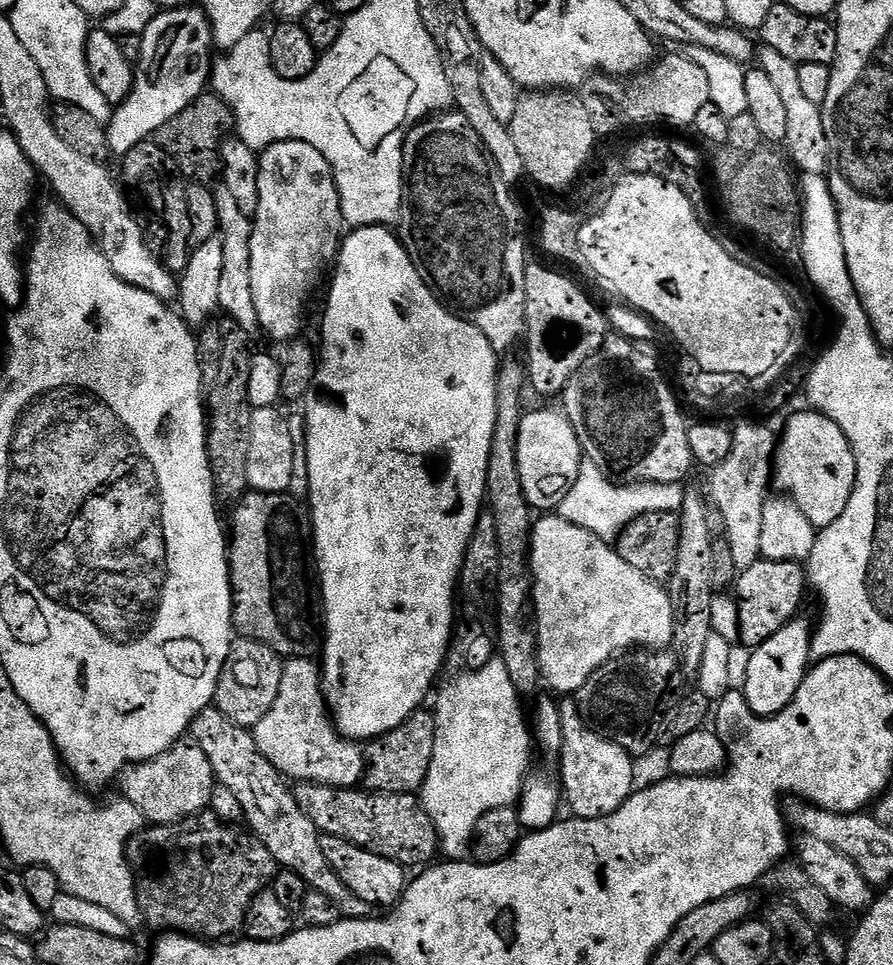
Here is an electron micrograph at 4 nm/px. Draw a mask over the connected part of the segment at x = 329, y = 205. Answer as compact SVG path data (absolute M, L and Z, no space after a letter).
M280 140L276 144L265 148L259 153L260 169L258 170L258 210L252 222L252 237L250 238L250 290L254 293L254 310L258 310L258 322L260 332L268 335L272 342L283 342L293 340L301 335L300 323L304 320L304 307L308 304L308 295L312 292L312 287L320 280L320 275L324 272L324 267L331 265L335 261L342 243L342 209L340 207L340 191L336 185L336 179L332 173L330 162L301 140Z

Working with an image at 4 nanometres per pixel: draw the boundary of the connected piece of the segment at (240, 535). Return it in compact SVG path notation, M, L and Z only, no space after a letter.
M279 492L244 493L235 501L230 524L228 574L232 577L232 626L245 640L257 640L281 658L312 658L321 651L324 634L324 594L320 591L314 555L312 514L307 503Z

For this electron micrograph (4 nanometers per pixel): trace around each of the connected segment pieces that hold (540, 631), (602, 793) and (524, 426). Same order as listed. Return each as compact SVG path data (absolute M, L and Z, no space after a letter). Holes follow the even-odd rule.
M544 514L532 526L532 550L528 562L532 570L530 611L536 625L536 645L540 678L556 692L575 694L608 660L625 650L664 650L672 643L674 614L668 589L661 581L646 578L630 562L622 562L607 539L587 532L559 514Z
M575 703L560 704L562 718L562 750L558 757L560 772L558 780L562 785L562 800L577 820L606 818L614 814L631 798L636 780L634 757L622 746L610 742L598 734L582 718ZM633 783L633 784L632 784Z
M525 411L518 430L518 474L522 474L522 490L526 490L526 498L533 509L559 509L574 482L578 482L581 459L580 440L563 411Z

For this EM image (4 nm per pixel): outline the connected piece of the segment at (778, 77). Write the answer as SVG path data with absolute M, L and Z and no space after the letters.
M761 47L758 52L758 66L762 70L766 70L766 74L774 81L783 99L787 119L786 138L783 147L788 148L789 153L787 152L787 155L790 157L791 163L801 173L827 173L830 157L828 143L826 142L826 126L822 126L820 105L810 102L801 89L798 70L796 69L797 64L782 58L782 54L778 54L778 50Z

